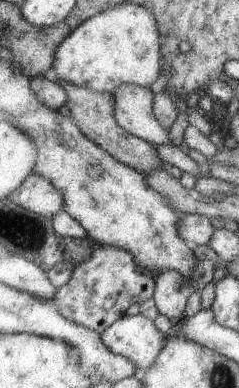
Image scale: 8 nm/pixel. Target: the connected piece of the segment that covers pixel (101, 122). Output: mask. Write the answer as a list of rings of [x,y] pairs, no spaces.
[[[55,79],[60,85],[64,86],[68,92],[68,101],[66,106],[69,109],[69,115],[76,122],[76,125],[80,126],[88,137],[92,138],[98,145],[103,146],[108,153],[111,153],[118,161],[124,163],[124,165],[132,166],[134,169],[144,171],[144,173],[154,173],[158,169],[165,169],[169,166],[160,159],[158,155],[158,149],[153,143],[144,141],[128,133],[124,129],[119,121],[116,121],[116,98],[113,93],[98,92],[94,89],[88,89],[88,87],[80,85],[72,85],[68,81],[62,81],[62,79]]]

